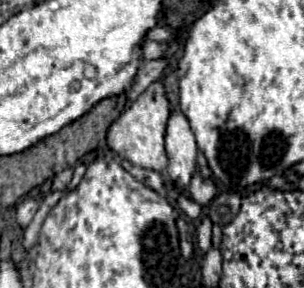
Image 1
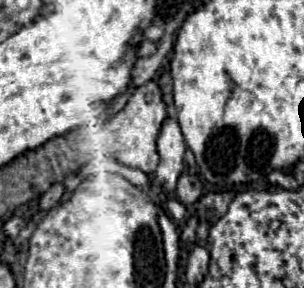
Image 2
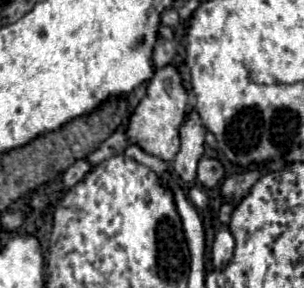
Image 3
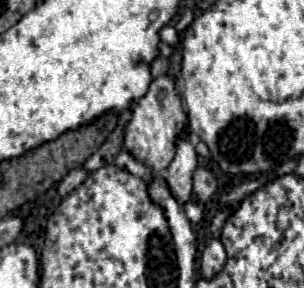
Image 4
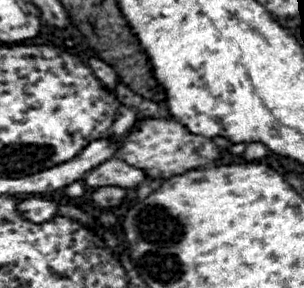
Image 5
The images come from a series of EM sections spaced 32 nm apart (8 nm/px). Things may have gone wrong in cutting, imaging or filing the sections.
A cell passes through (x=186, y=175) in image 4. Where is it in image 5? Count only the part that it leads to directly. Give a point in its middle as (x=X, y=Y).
(x=114, y=173)

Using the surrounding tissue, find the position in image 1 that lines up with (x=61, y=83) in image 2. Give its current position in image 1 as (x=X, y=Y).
(x=70, y=71)

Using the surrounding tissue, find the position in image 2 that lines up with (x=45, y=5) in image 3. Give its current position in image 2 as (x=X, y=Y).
(x=33, y=28)

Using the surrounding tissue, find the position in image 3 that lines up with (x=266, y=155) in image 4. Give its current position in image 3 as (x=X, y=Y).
(x=274, y=140)

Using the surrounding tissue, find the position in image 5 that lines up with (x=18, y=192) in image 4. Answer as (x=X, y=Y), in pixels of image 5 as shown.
(x=87, y=15)

